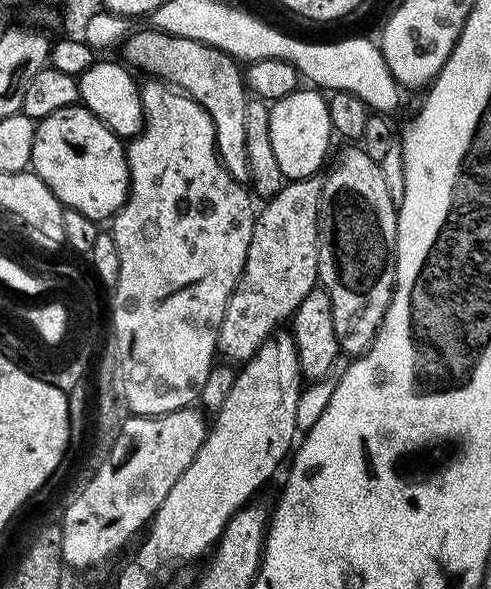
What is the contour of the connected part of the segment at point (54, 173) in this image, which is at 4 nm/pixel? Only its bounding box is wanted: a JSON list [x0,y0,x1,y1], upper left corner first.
[30,104,130,223]

